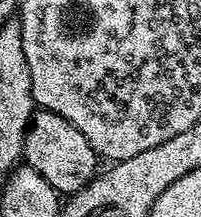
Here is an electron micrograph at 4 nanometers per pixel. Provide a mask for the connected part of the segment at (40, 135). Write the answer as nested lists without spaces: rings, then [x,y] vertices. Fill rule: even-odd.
[[[40,109],[34,110],[33,119],[29,122],[23,159],[27,166],[45,178],[47,185],[65,197],[82,191],[99,171],[97,150],[87,141],[87,137],[83,137],[83,133],[79,133],[71,121],[59,117],[59,113]]]

